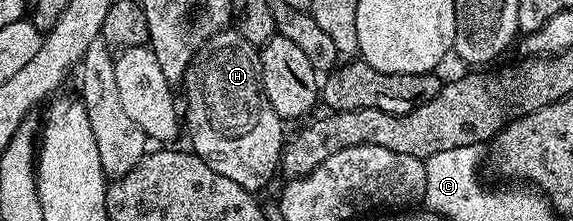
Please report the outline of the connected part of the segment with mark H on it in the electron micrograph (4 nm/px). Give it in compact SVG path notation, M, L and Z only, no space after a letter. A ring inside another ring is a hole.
M220 30L215 33L208 41L203 41L204 49L197 51L195 55L189 59L185 70L182 87L184 87L184 100L188 103L188 120L186 116L186 136L192 139L190 144L191 151L202 158L202 162L206 162L206 166L210 166L210 170L214 170L218 174L223 174L226 178L230 178L233 182L238 182L238 186L242 186L247 192L253 194L259 193L259 188L264 188L272 180L272 175L278 172L280 168L280 157L286 147L286 135L284 136L285 121L281 120L279 114L274 110L274 106L270 106L270 98L266 98L266 90L262 86L262 62L260 61L260 53L257 45L246 42L246 38L242 38L242 34L235 30Z

